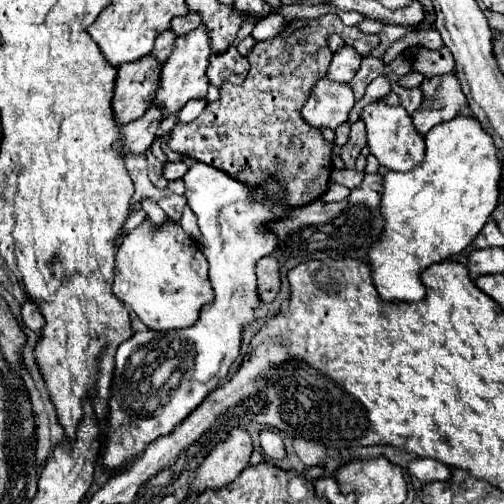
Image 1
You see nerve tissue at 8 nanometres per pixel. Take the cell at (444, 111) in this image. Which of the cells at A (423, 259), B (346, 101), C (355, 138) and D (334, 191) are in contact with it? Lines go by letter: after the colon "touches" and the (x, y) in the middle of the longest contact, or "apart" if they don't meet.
A: touches (441, 123)
B: apart
C: apart
D: apart

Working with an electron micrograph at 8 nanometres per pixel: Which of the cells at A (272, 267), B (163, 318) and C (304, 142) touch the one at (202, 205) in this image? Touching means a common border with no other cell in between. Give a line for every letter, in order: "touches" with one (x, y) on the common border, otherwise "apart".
A: touches (257, 279)
B: touches (204, 306)
C: touches (246, 184)

